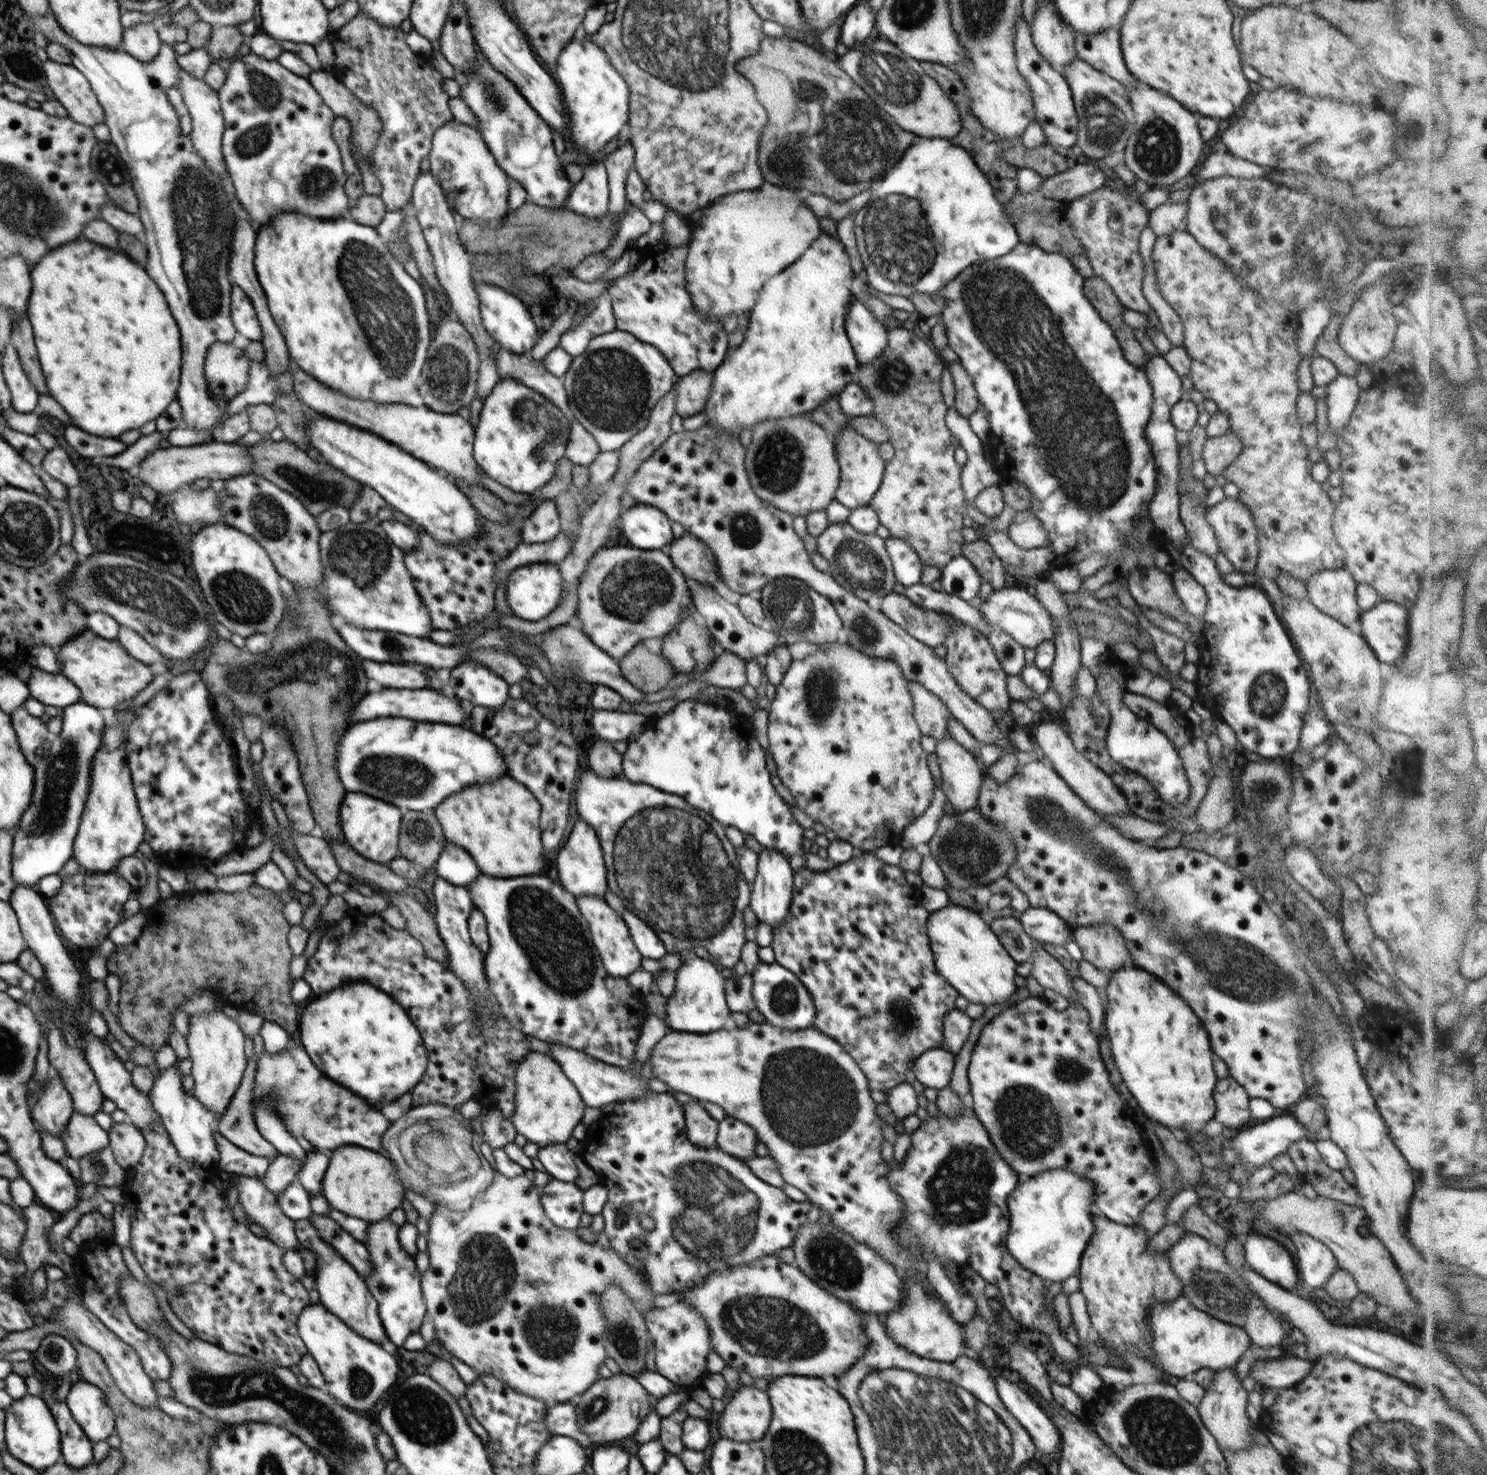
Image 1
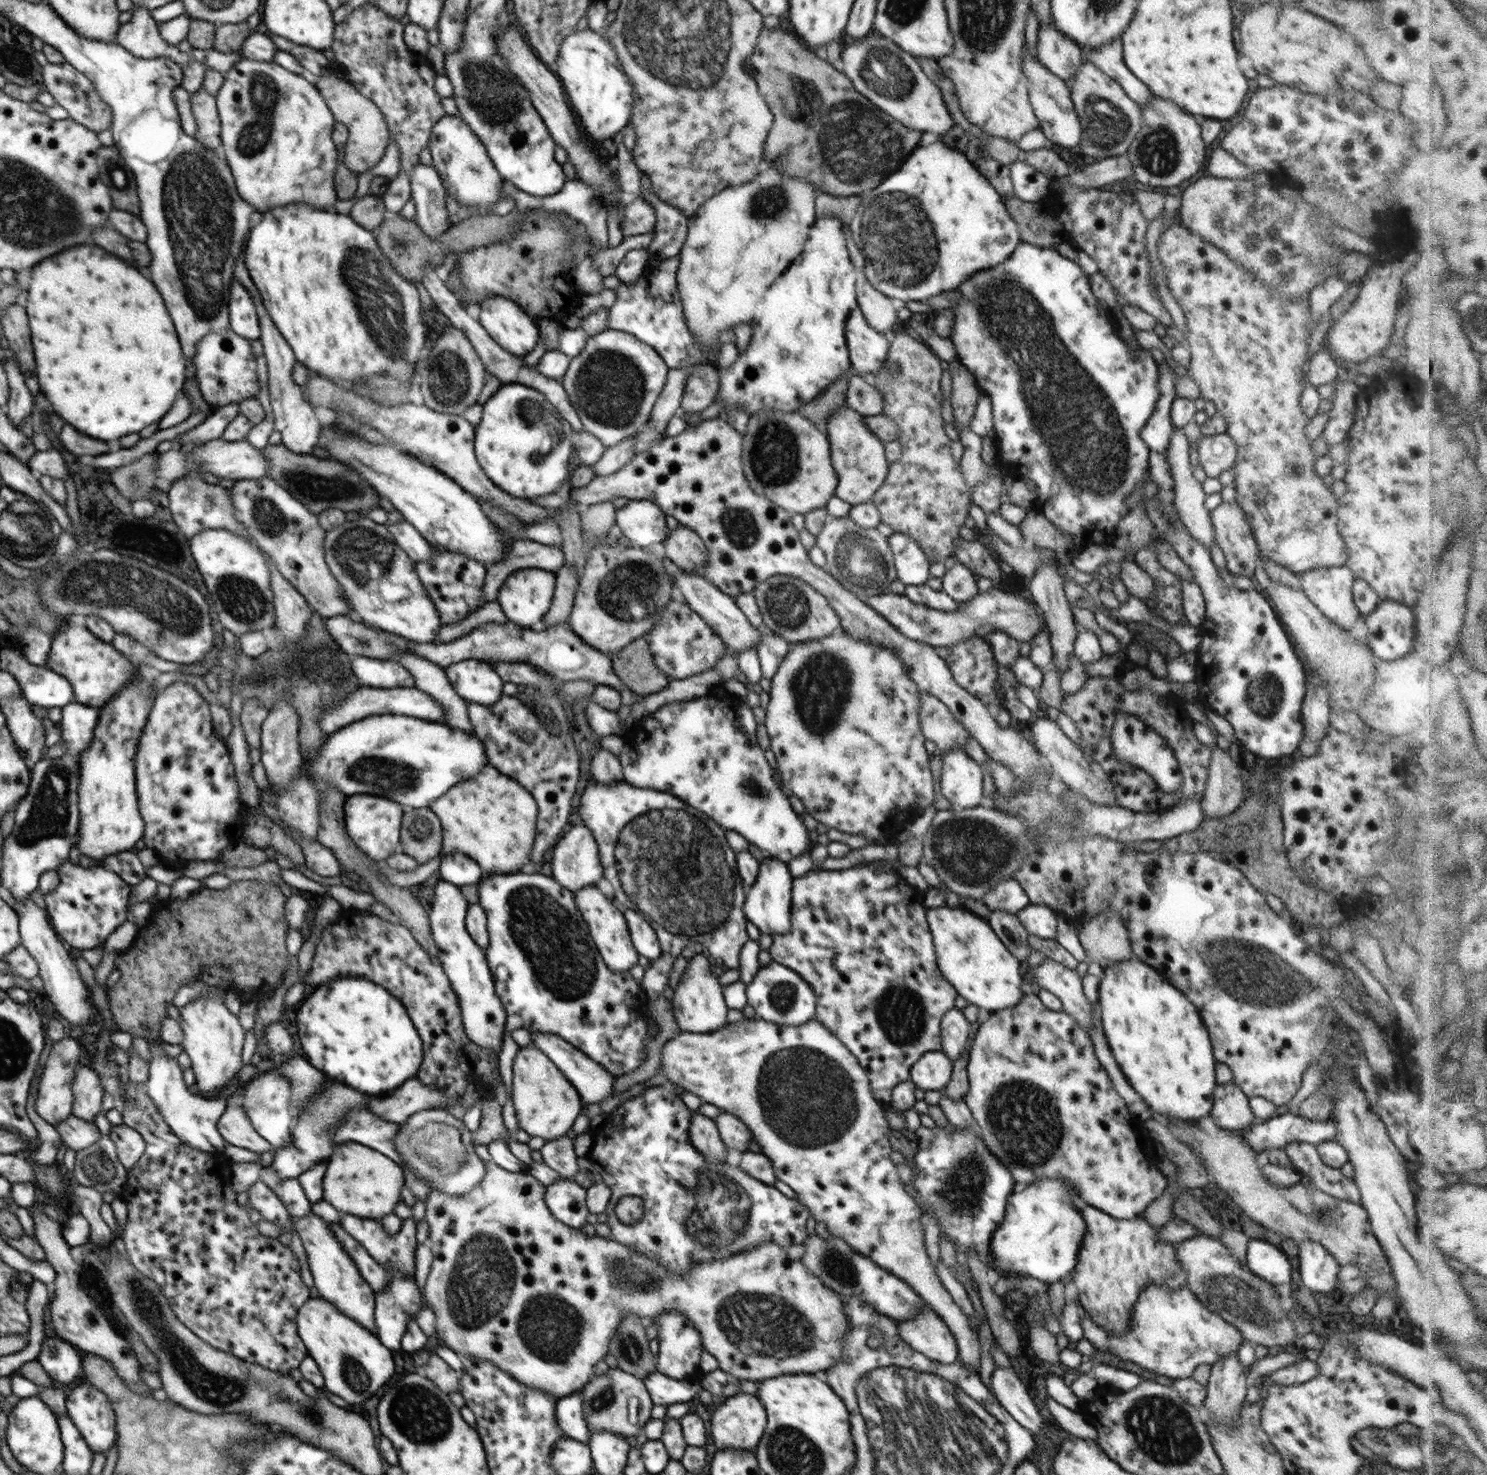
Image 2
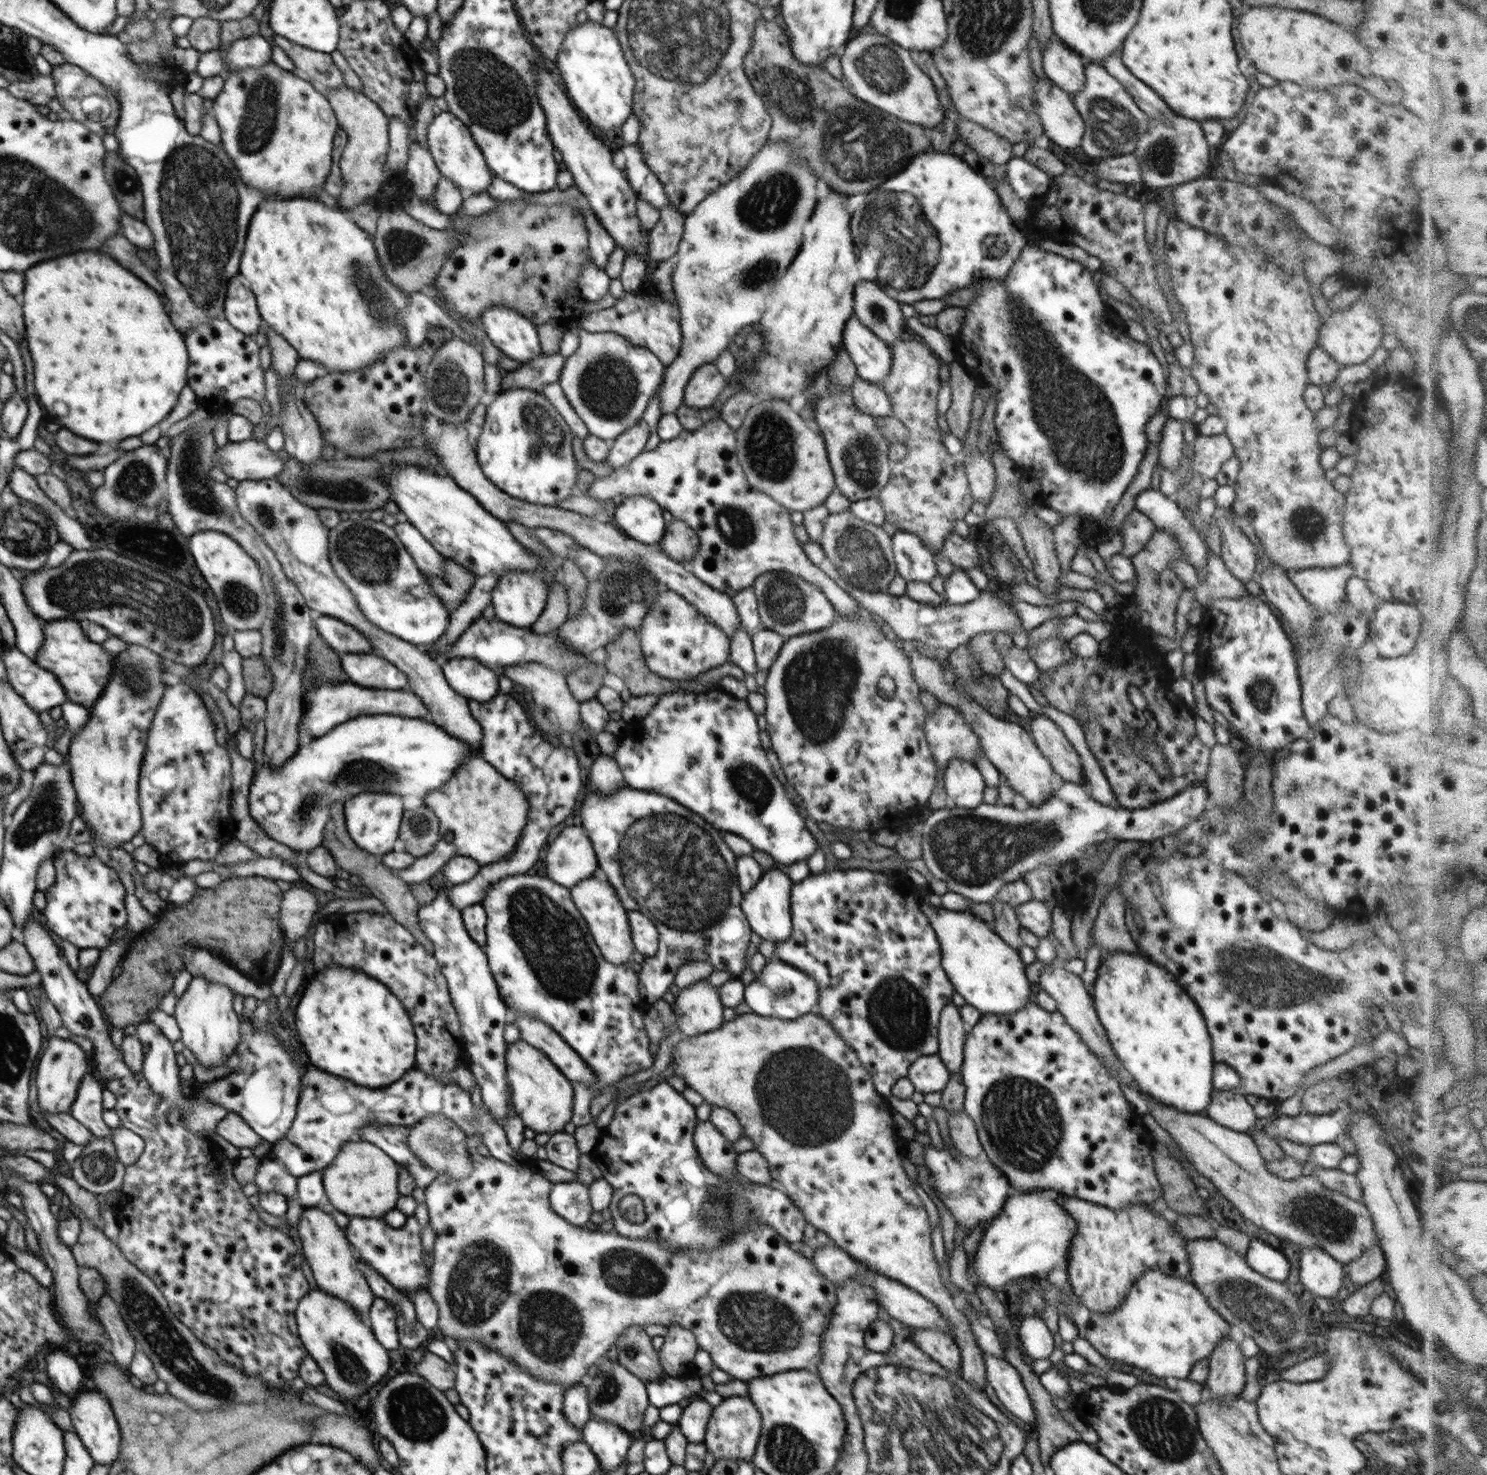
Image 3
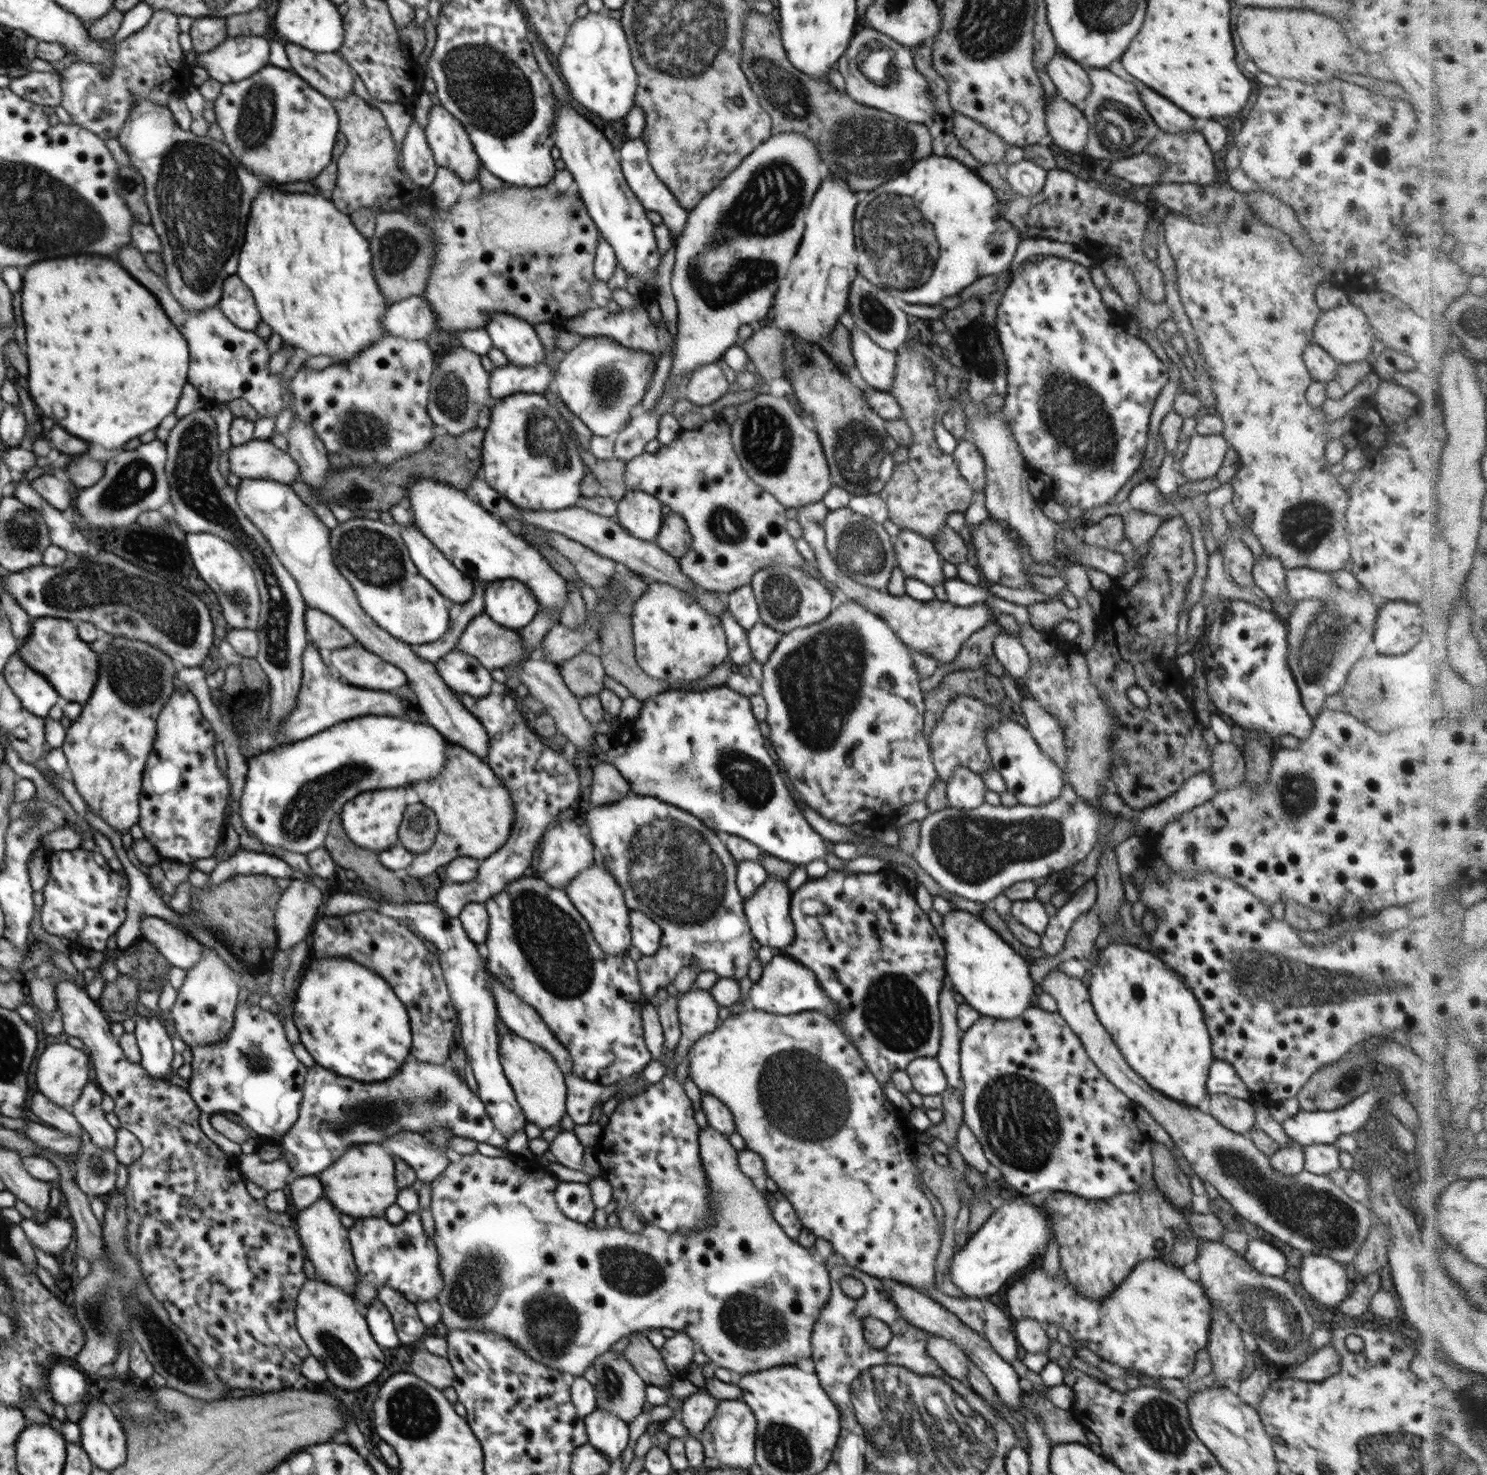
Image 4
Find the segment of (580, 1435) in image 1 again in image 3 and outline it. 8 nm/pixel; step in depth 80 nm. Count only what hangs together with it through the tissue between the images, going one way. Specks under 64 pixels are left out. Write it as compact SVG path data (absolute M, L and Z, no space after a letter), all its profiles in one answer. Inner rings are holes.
M587 1381L579 1382L568 1388L563 1398L563 1413L572 1428L582 1431L583 1426L591 1419L589 1409L589 1388Z

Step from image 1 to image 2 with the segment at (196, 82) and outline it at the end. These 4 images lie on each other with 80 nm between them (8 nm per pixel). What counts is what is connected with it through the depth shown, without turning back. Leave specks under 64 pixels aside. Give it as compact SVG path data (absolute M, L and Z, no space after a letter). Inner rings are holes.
M202 86L190 94L190 102L197 124L195 139L205 148L215 150L221 144L221 120L216 97Z

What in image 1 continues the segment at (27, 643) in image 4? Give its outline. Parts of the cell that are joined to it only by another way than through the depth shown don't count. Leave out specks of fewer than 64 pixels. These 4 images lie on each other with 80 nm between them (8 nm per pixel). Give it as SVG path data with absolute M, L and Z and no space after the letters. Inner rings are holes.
M88 628L56 650L61 662L61 673L78 686L81 701L96 708L116 708L125 704L143 691L154 678L150 665L132 657L117 639L102 638Z

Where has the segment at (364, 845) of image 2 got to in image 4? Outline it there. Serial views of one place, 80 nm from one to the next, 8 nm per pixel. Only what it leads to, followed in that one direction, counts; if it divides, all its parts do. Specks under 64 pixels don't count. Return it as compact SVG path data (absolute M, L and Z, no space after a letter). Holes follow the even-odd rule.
M406 789L373 790L357 794L341 810L342 826L352 842L368 850L379 852L393 846L398 836L398 826L406 812Z

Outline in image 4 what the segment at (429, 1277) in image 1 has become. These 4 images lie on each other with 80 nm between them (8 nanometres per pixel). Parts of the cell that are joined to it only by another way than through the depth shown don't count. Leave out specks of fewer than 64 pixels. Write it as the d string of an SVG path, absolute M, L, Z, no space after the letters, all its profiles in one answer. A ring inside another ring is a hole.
M711 1126L699 1129L699 1155L710 1189L711 1218L704 1231L694 1235L680 1236L678 1233L666 1233L654 1225L645 1225L640 1233L628 1233L622 1228L588 1228L586 1224L575 1222L564 1216L556 1205L556 1188L560 1179L550 1175L547 1170L537 1164L531 1164L519 1157L488 1157L478 1151L461 1156L460 1161L450 1163L443 1174L432 1181L430 1194L430 1212L434 1218L434 1243L439 1251L439 1269L443 1287L438 1294L437 1307L441 1312L440 1325L443 1333L450 1330L491 1330L515 1342L520 1350L524 1350L536 1362L543 1362L554 1370L564 1373L569 1379L583 1376L593 1362L622 1337L628 1337L636 1331L646 1332L648 1329L671 1328L682 1331L695 1342L697 1349L710 1358L716 1366L727 1368L733 1373L744 1376L752 1372L768 1370L773 1366L796 1365L802 1358L811 1358L811 1336L820 1311L824 1309L831 1293L829 1269L818 1256L812 1256L798 1242L790 1239L780 1228L772 1216L768 1203L768 1194L760 1191L752 1179L740 1171L737 1162L738 1151L728 1141L726 1135Z

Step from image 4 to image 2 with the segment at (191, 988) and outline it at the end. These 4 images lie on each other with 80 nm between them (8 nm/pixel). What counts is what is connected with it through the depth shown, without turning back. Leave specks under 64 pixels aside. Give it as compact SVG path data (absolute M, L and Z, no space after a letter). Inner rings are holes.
M203 990L194 1002L180 1008L181 1026L184 1039L183 1051L190 1057L191 1069L195 1076L193 1090L206 1099L216 1099L222 1096L225 1088L234 1080L235 1076L241 1076L242 1044L244 1033L238 1016L230 1013L224 1005L222 992L209 992Z

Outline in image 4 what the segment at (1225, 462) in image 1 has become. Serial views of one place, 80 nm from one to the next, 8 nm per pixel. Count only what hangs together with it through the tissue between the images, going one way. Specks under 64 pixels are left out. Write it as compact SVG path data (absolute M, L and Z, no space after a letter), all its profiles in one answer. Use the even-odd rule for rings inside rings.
M1194 435L1180 465L1176 463L1177 471L1180 471L1188 481L1202 480L1218 474L1224 458L1228 452L1227 440L1220 435Z

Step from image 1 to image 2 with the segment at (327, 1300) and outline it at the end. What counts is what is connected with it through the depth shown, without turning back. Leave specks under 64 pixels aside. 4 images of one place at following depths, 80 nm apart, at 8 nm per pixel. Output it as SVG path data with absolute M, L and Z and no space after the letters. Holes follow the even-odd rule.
M311 1212L296 1220L296 1232L307 1252L309 1268L319 1296L332 1303L338 1311L344 1312L366 1330L376 1335L375 1292L363 1279L356 1263L340 1245L340 1240L336 1239L336 1233L332 1231L330 1222L324 1221L324 1219Z

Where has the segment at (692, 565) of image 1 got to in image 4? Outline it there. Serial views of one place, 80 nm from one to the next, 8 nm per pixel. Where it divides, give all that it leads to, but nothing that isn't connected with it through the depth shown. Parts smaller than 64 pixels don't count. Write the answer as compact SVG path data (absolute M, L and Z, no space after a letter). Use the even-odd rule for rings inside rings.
M672 511L663 517L660 532L654 542L675 559L682 558L691 545L691 534L684 518Z

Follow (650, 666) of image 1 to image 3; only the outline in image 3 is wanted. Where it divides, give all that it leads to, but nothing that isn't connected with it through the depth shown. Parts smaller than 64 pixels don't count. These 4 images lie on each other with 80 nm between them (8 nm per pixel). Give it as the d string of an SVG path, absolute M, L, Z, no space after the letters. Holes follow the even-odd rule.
M625 628L621 636L606 646L603 665L608 672L619 676L632 696L672 693L677 682L652 672L645 661L641 640L634 628Z

